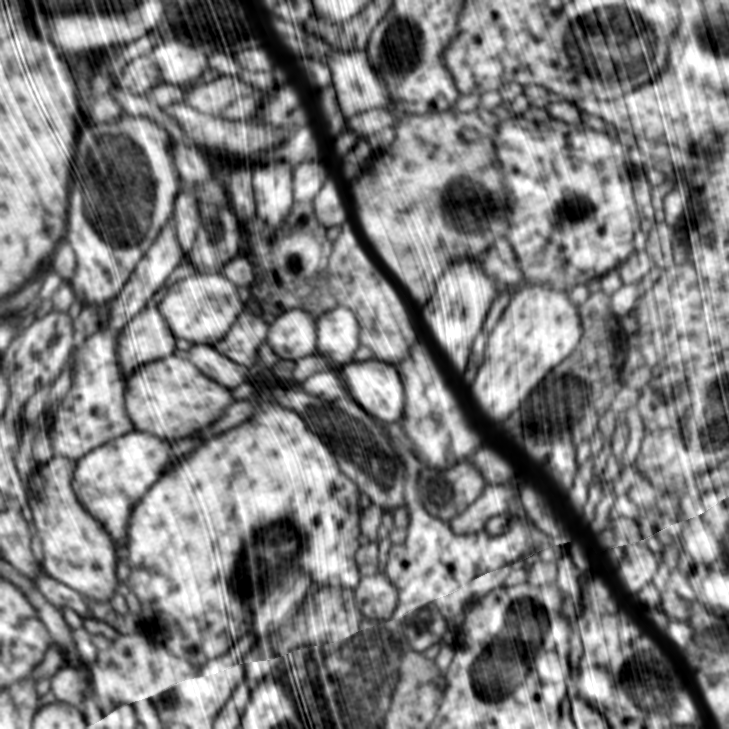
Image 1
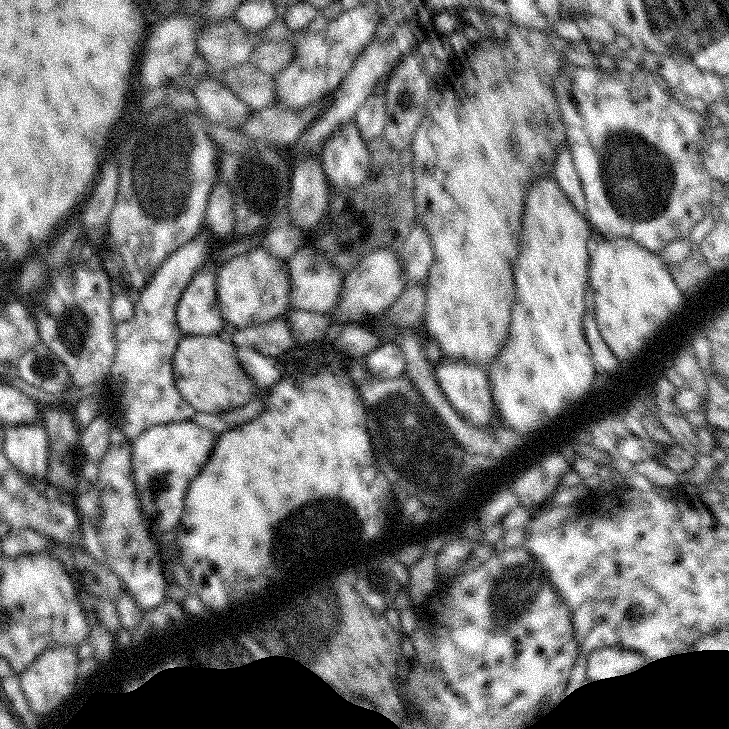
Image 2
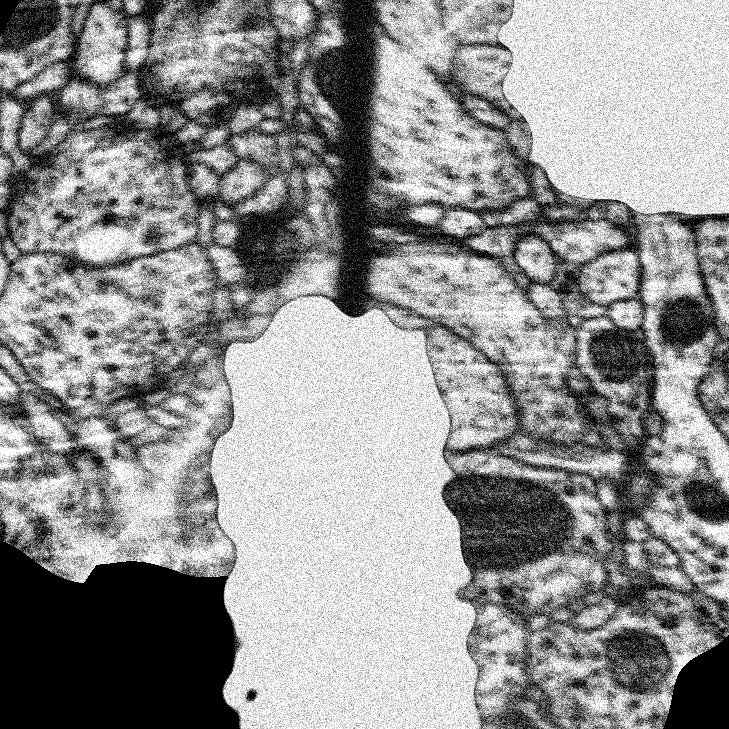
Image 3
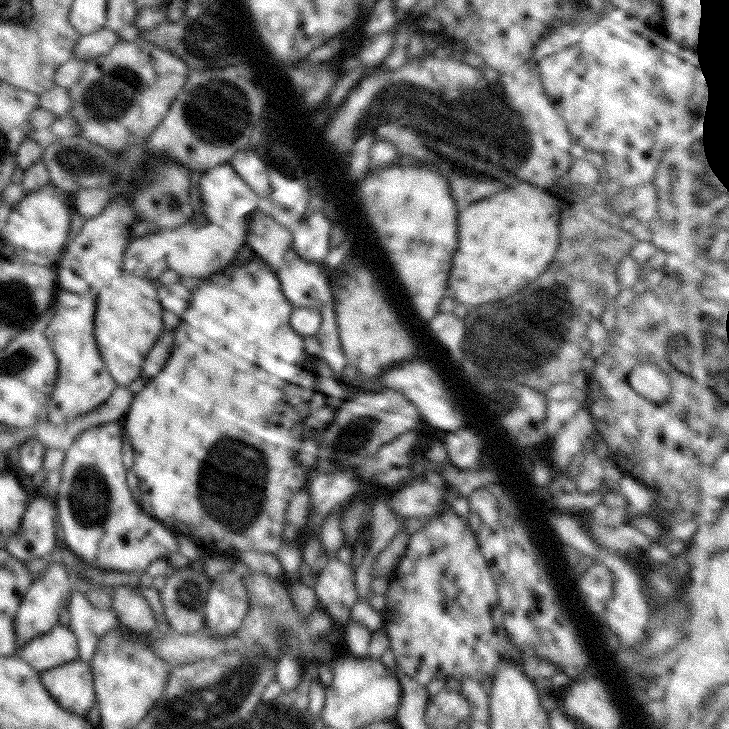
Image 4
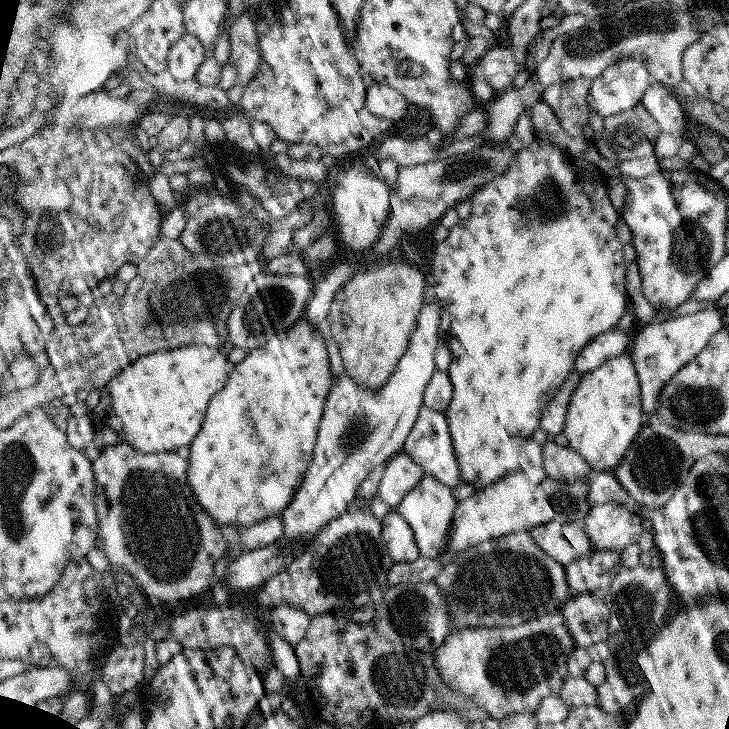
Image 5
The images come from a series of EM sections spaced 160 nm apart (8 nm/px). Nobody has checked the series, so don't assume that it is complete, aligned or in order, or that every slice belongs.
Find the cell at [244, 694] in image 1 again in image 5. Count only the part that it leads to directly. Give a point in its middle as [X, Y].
[632, 134]

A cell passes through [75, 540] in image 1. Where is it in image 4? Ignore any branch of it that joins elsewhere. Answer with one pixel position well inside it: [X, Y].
[129, 606]

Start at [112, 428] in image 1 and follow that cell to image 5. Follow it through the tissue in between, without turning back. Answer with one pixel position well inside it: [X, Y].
[657, 351]

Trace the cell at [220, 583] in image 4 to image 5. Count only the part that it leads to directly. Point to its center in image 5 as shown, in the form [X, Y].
[620, 86]

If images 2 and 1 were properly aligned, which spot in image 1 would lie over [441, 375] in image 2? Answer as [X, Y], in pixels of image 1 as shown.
[371, 394]

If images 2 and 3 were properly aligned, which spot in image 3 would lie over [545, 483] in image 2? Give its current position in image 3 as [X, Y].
[233, 303]

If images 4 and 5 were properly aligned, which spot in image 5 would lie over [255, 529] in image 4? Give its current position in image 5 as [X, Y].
[532, 152]

